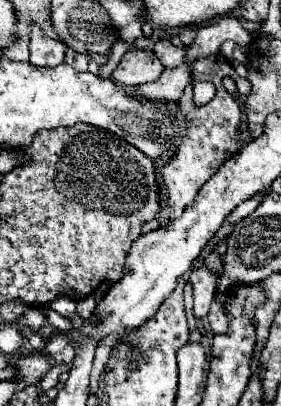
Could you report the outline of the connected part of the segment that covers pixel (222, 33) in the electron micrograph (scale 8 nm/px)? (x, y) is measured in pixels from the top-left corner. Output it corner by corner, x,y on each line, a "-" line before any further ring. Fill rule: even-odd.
220,17
216,23
202,25
198,29
198,35
196,35
192,47
188,49
186,61
192,61
194,57
206,57
206,55
218,53
218,49
220,49
220,45
224,41
234,41
236,45
246,45
248,39
252,39
252,37
242,27
240,19
236,19
236,17

